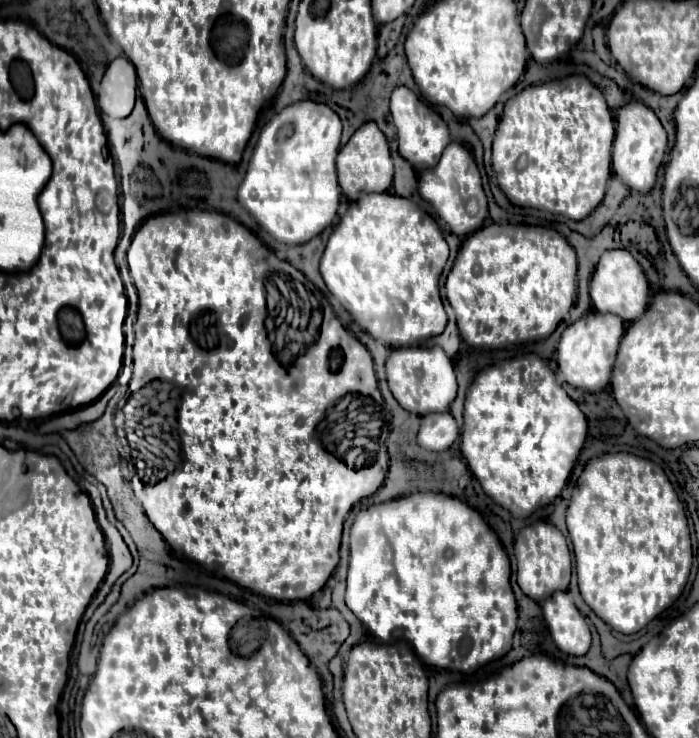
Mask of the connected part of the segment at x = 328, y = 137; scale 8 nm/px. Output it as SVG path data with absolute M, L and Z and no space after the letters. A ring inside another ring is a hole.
M311 100L287 106L263 128L239 186L239 202L275 240L305 244L333 222L341 198L335 170L339 140L339 116L327 104ZM289 128L291 134L285 136Z

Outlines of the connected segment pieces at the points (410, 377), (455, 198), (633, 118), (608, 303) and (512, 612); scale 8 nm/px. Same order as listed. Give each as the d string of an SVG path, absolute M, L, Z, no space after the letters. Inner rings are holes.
M397 348L387 358L387 382L391 394L407 412L425 416L429 412L447 412L449 404L455 400L457 382L455 382L454 362L447 358L443 348Z
M449 144L445 148L439 164L435 168L421 172L419 194L423 200L427 200L435 208L435 212L441 216L441 220L445 220L445 224L451 228L451 232L461 238L479 230L483 226L483 222L487 220L487 198L485 198L485 192L481 186L481 176L479 176L477 164L475 164L473 156L461 144ZM473 198L477 200L477 206L479 206L477 212L469 212L469 202Z
M631 102L617 112L617 132L613 140L613 172L631 192L651 192L657 170L667 150L667 132L659 118L643 102Z
M607 250L591 278L591 300L597 312L611 312L625 322L635 322L649 306L649 282L637 260L627 250Z
M441 492L409 494L405 498L389 500L385 504L377 504L377 506L371 506L367 510L361 510L357 514L355 522L353 522L353 528L351 528L351 560L349 560L347 594L345 594L345 602L347 602L349 610L381 642L389 642L391 634L395 630L403 630L405 634L409 634L409 644L413 646L419 660L423 660L423 664L437 670L467 670L467 672L473 672L487 662L503 658L511 650L511 636L515 634L515 628L517 628L518 606L515 602L515 596L513 596L513 588L511 588L509 578L511 578L511 564L509 564L509 558L507 558L499 538L495 536L495 532L487 526L487 522L479 516L479 512L475 512L465 502L461 502L453 496L447 496L447 494L441 494Z

